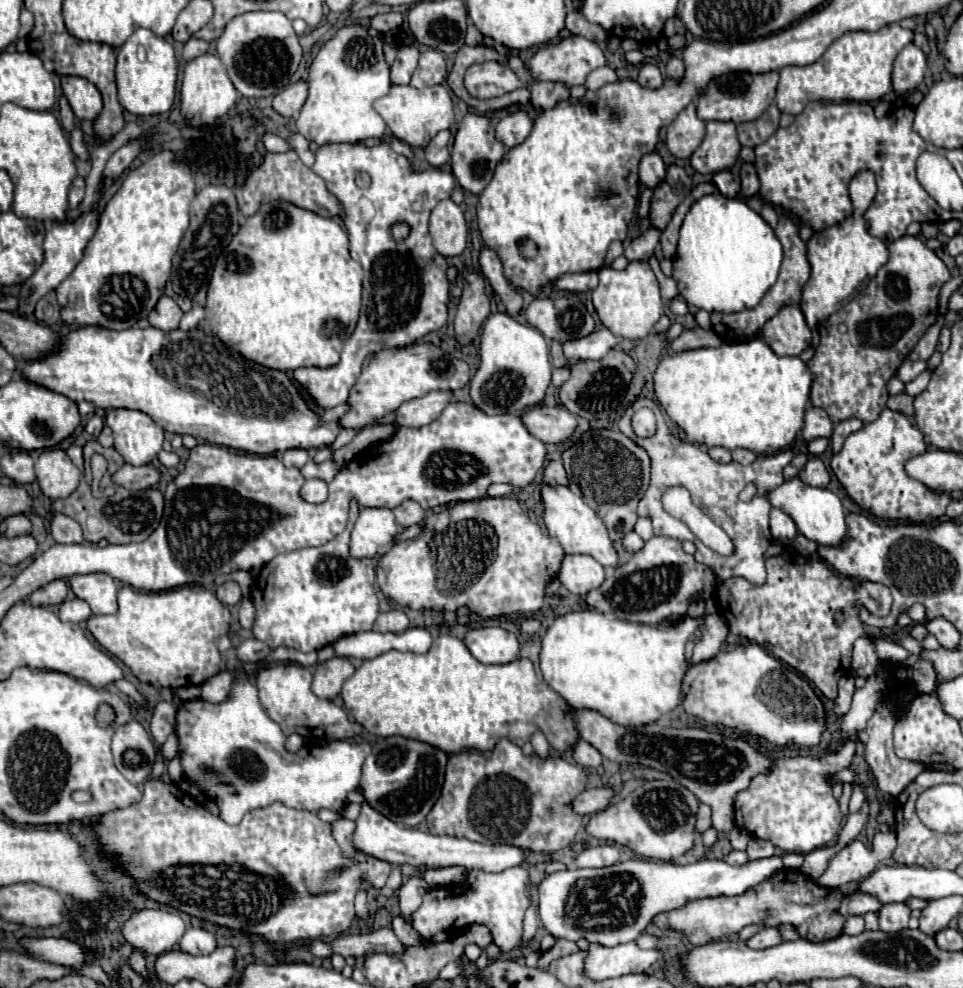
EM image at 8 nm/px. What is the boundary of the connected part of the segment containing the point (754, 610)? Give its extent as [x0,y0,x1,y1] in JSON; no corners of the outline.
[714,554,892,698]

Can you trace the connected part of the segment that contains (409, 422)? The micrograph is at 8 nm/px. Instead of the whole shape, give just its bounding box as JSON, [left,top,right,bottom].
[396,392,450,428]

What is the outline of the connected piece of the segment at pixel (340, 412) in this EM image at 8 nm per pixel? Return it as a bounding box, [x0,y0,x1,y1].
[322,402,350,420]

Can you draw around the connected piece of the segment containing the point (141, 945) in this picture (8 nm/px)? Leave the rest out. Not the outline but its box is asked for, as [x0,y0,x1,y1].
[124,910,186,956]

